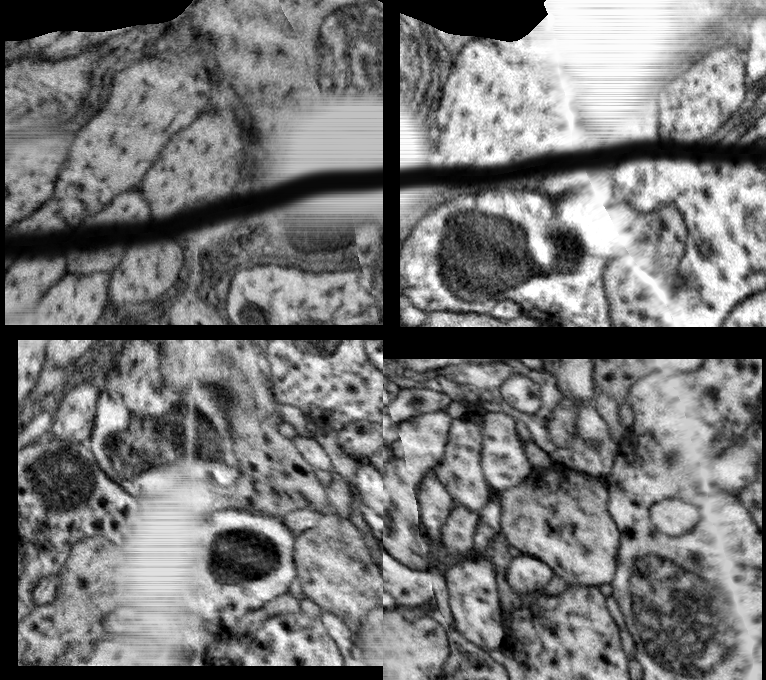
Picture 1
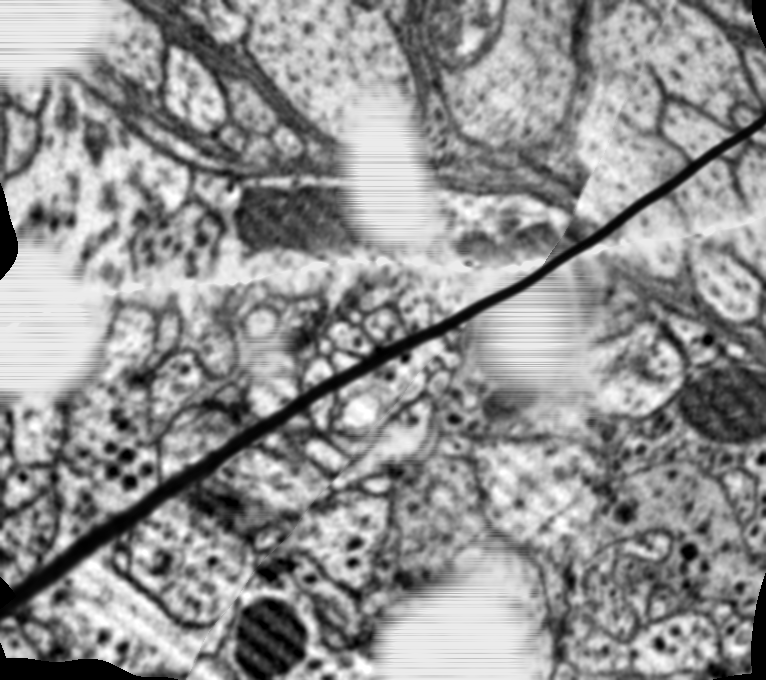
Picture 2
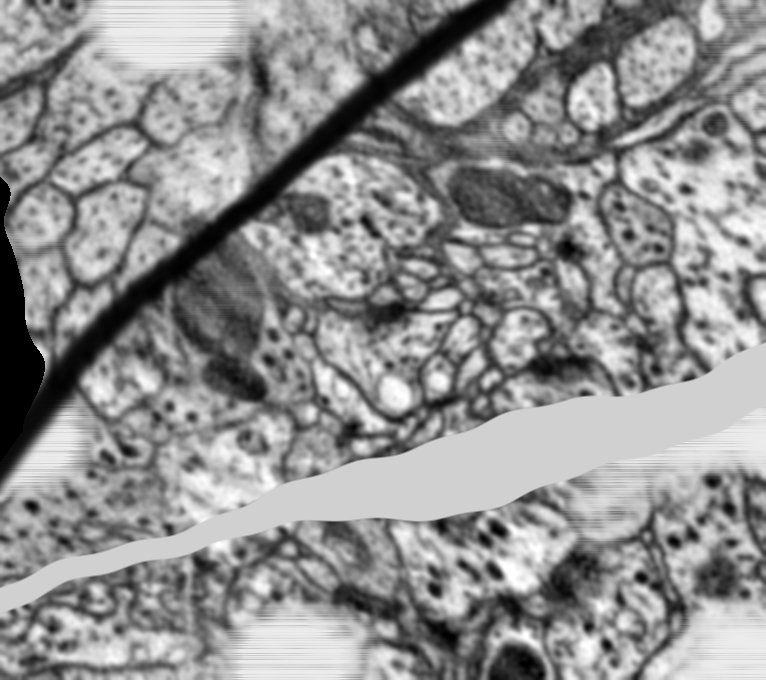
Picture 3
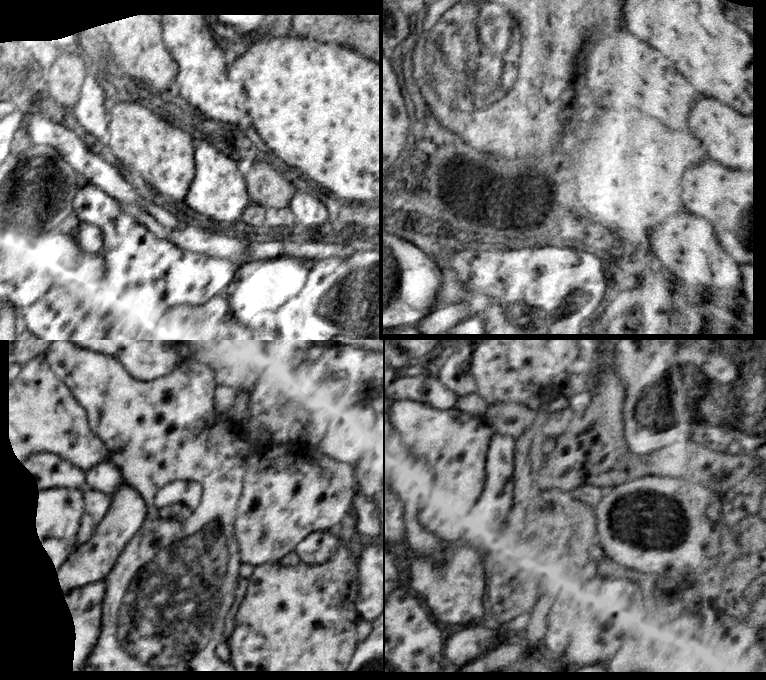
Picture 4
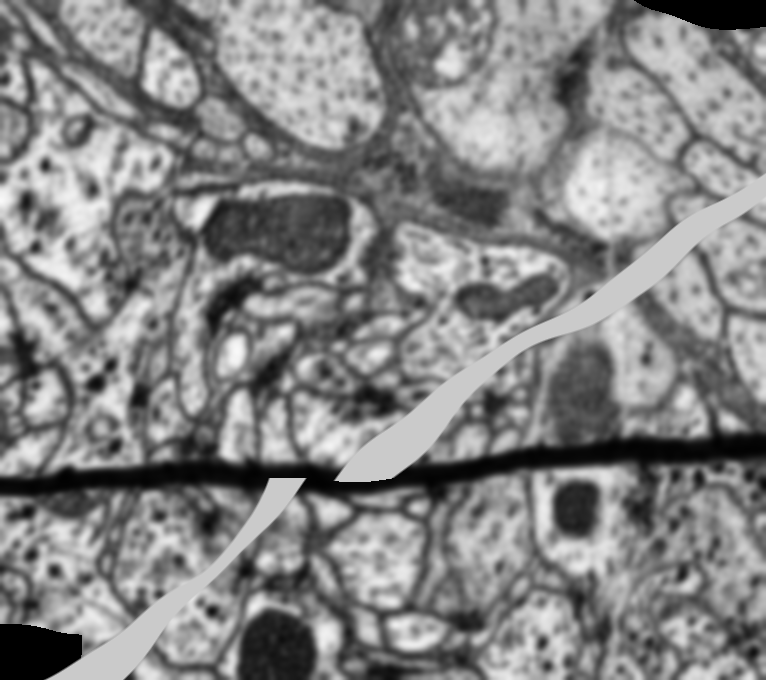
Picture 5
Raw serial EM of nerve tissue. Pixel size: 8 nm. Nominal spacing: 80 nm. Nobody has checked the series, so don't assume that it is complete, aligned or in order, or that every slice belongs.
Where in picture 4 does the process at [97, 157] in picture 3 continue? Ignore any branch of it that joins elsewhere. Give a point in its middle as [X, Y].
[738, 141]

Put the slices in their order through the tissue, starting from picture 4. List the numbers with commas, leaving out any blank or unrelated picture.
4, 1, 5, 2, 3

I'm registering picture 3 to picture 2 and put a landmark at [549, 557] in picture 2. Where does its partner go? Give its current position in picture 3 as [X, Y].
[225, 557]

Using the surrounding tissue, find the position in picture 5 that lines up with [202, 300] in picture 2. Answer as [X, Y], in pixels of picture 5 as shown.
[190, 326]

